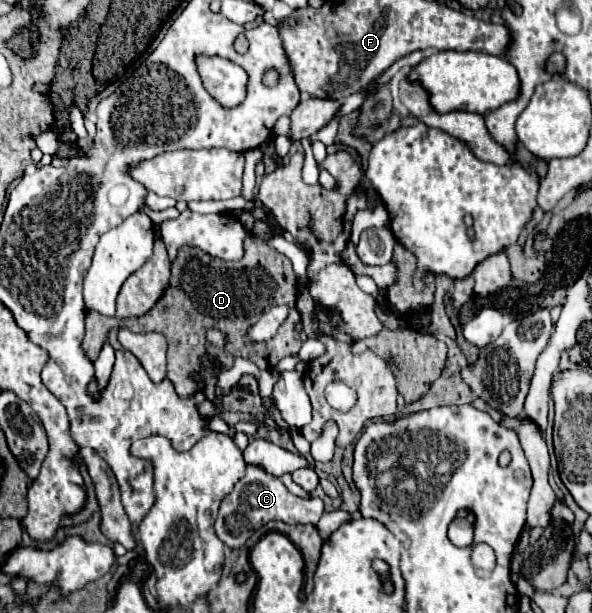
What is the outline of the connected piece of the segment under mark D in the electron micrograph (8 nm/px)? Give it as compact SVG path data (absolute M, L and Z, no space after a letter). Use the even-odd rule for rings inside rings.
M248 234L244 240L244 258L240 262L216 260L200 248L182 248L178 258L172 262L170 286L160 298L160 302L146 314L134 320L124 320L122 326L132 332L160 332L168 338L168 380L174 384L178 396L188 398L204 390L204 382L194 380L194 372L204 366L204 356L212 356L220 370L230 370L234 356L222 356L220 348L206 342L204 334L210 326L218 326L228 334L230 350L236 356L248 358L262 370L272 370L284 356L296 354L300 350L300 334L294 328L300 322L300 312L296 310L298 280L294 276L290 260L278 250L264 244L256 234ZM276 304L288 304L290 314L284 322L292 324L292 330L280 332L266 344L244 344L244 332L254 324L264 312Z

